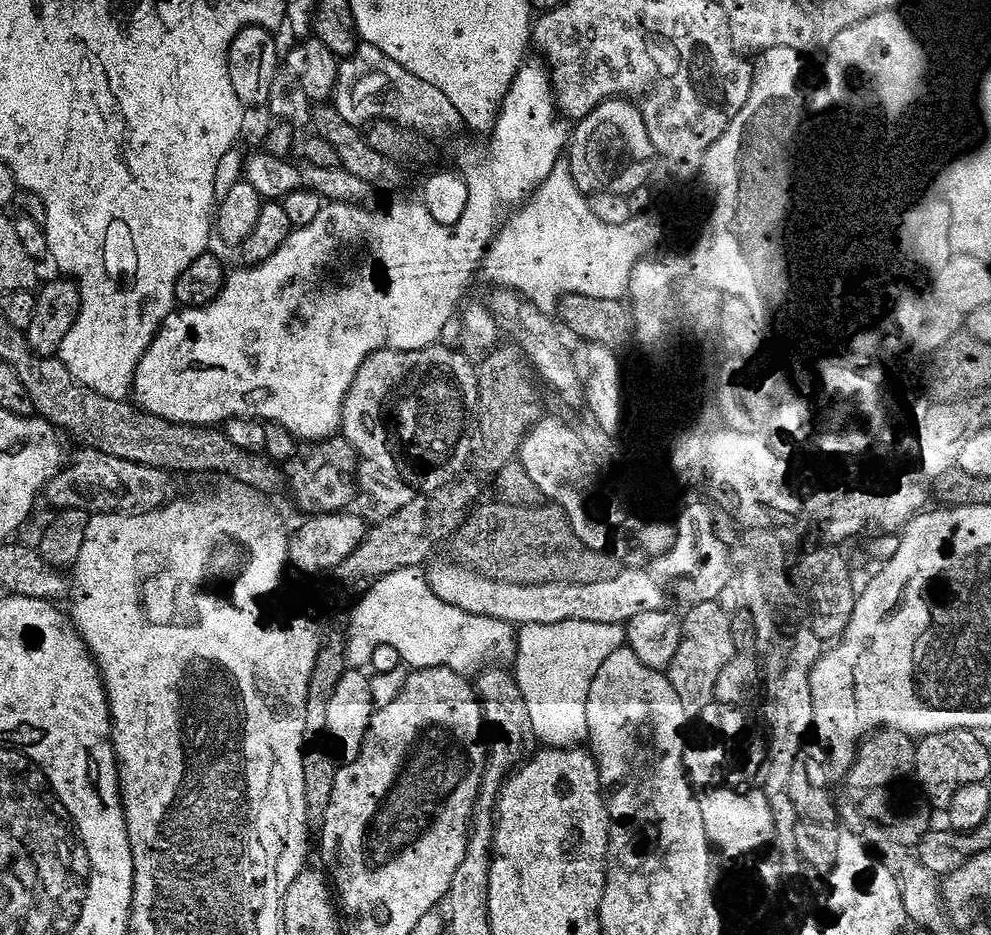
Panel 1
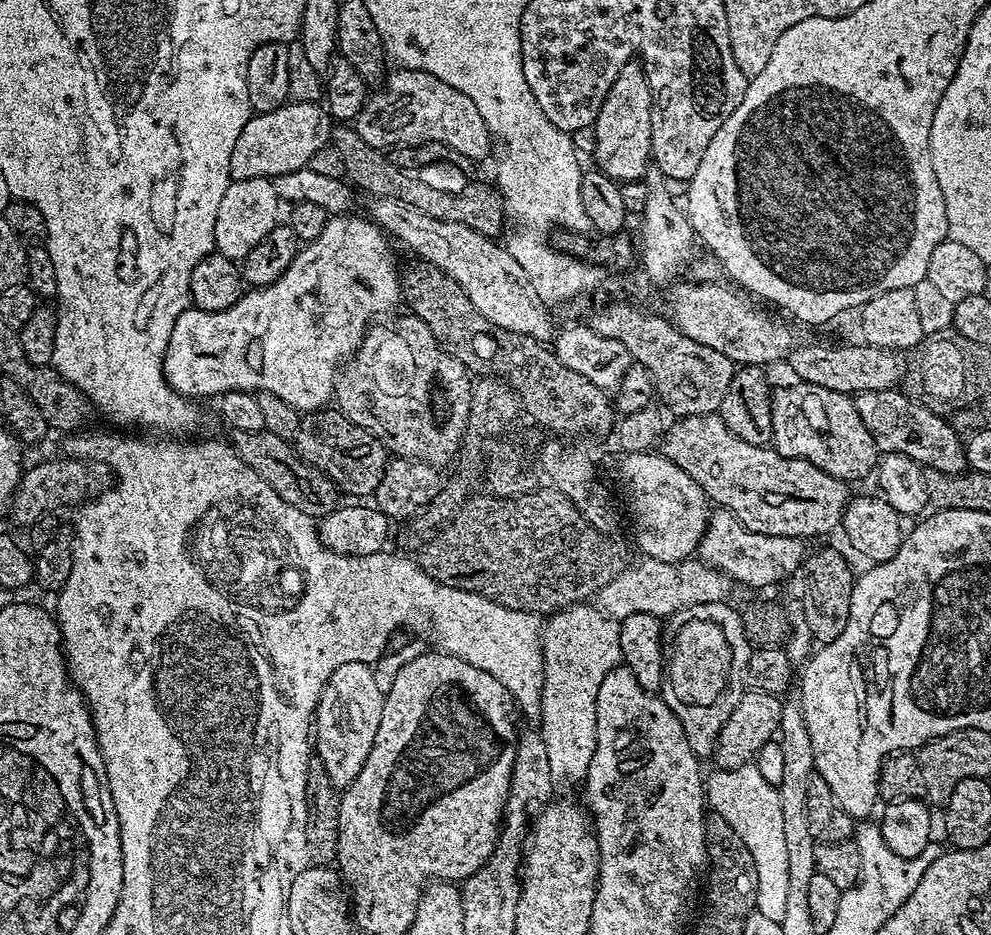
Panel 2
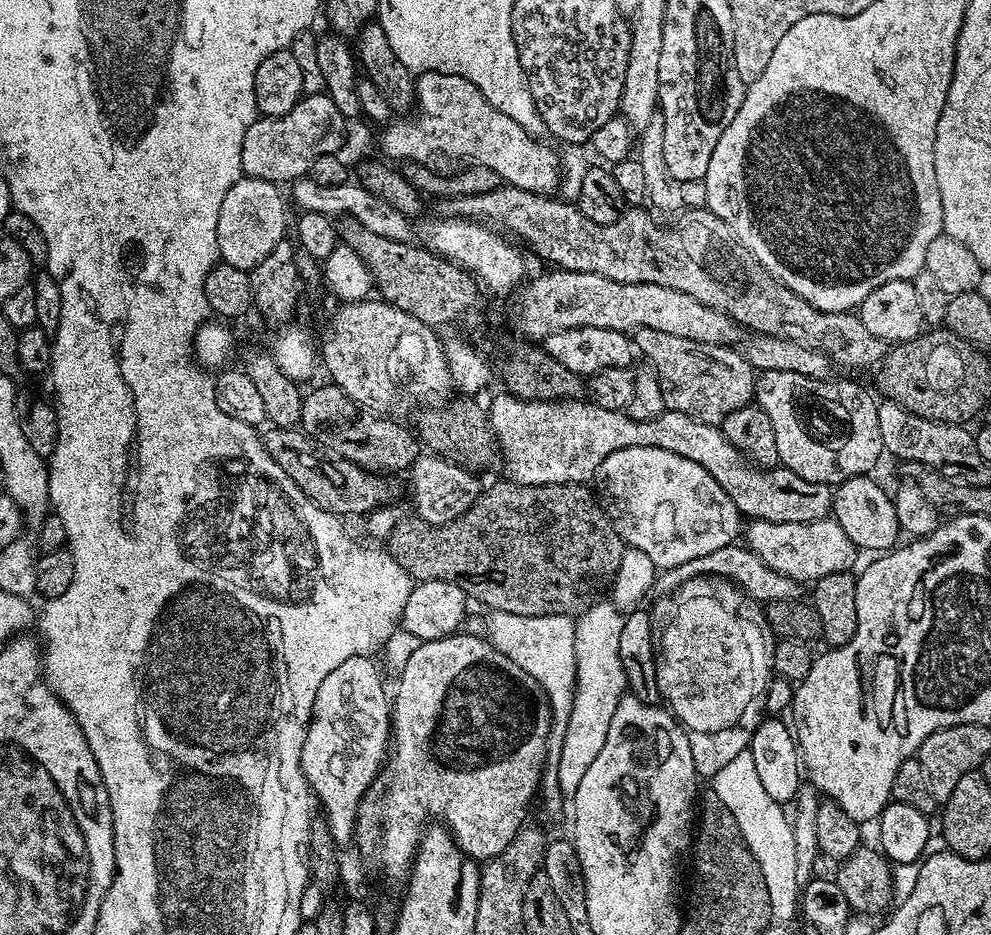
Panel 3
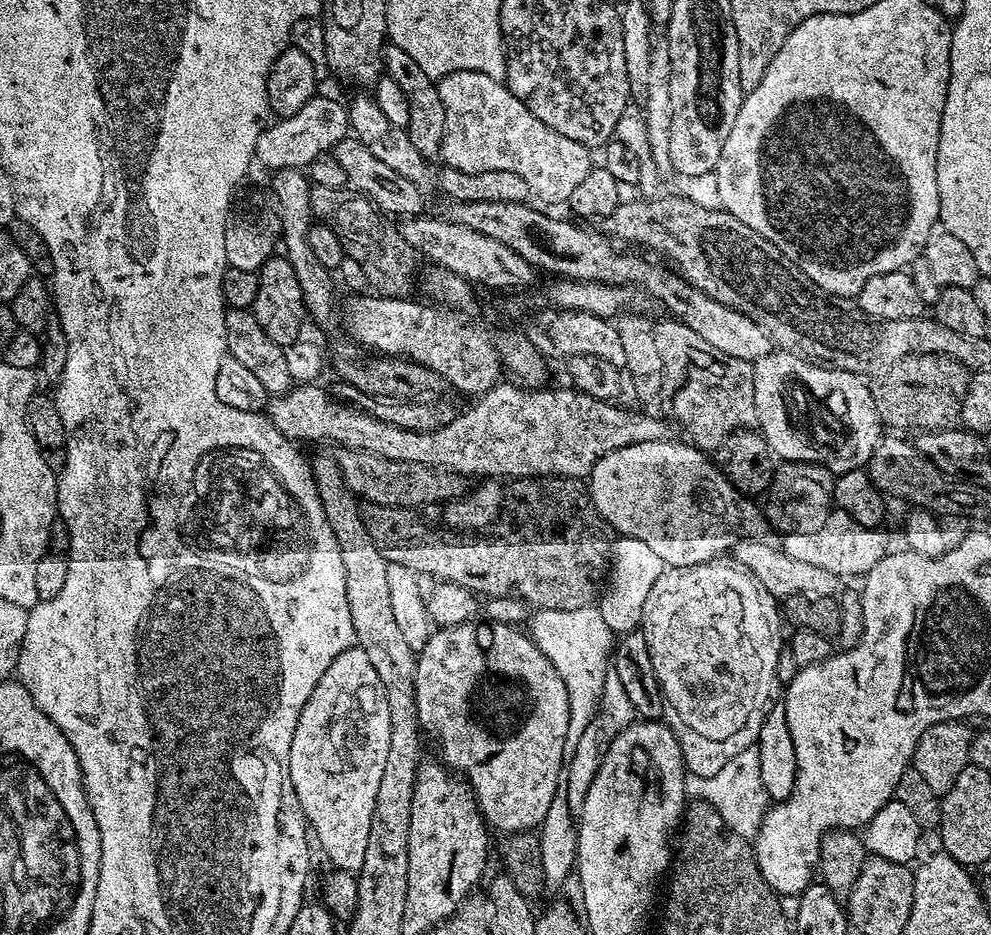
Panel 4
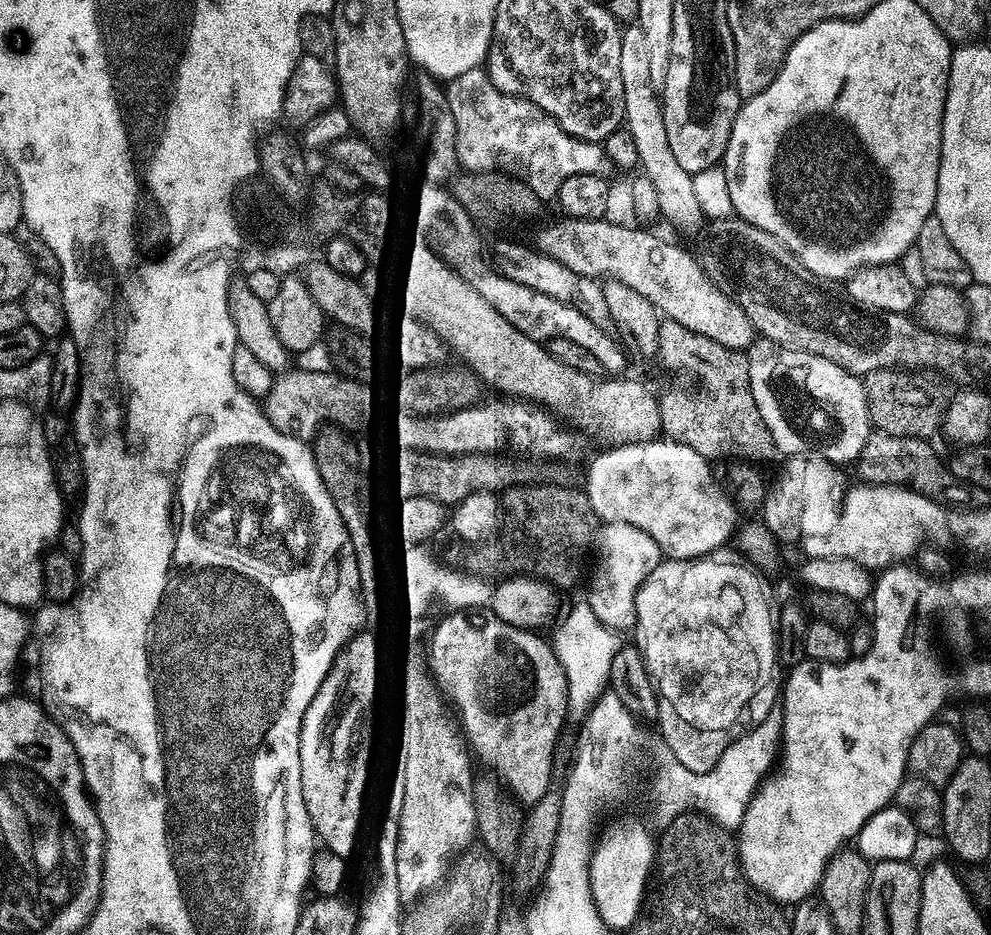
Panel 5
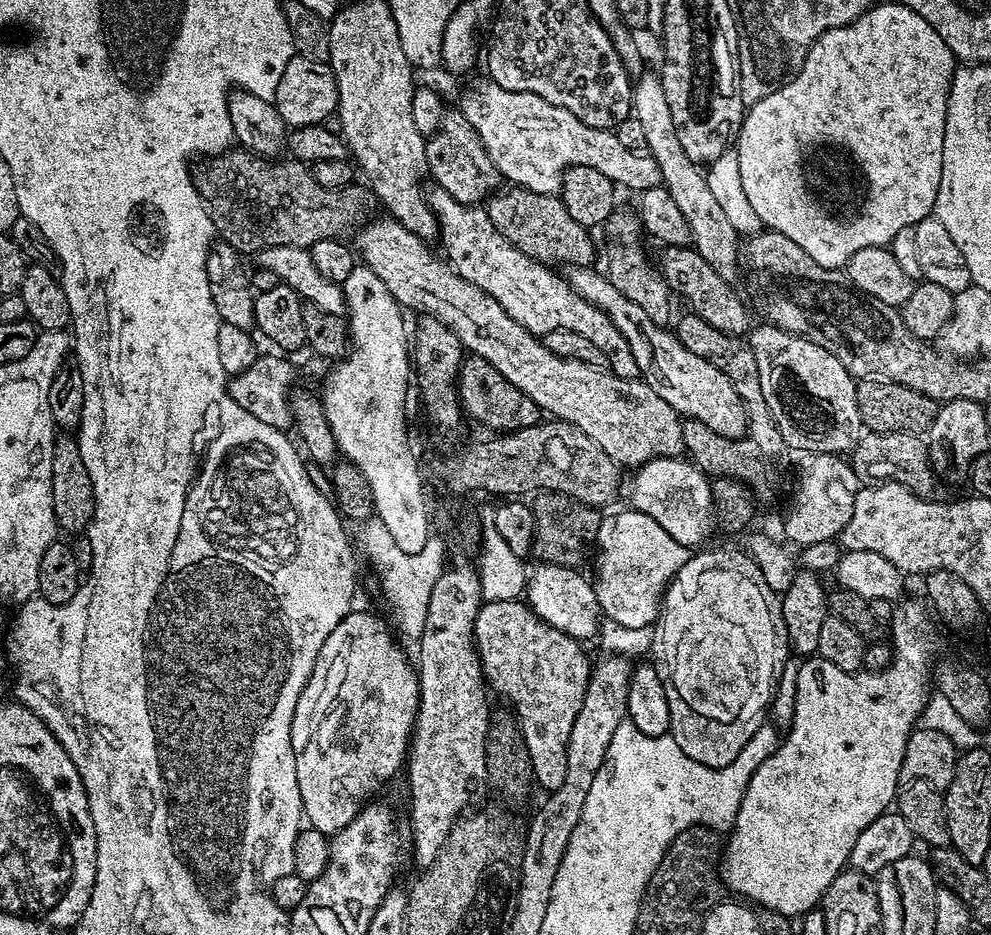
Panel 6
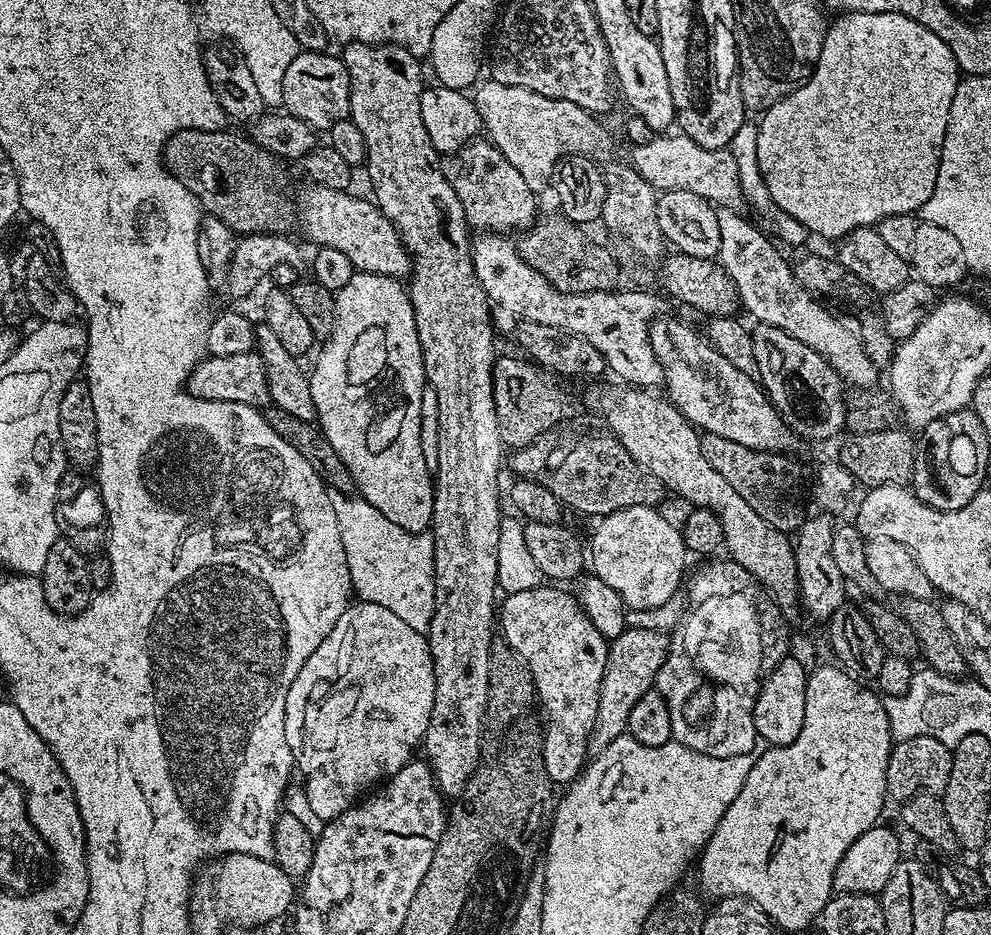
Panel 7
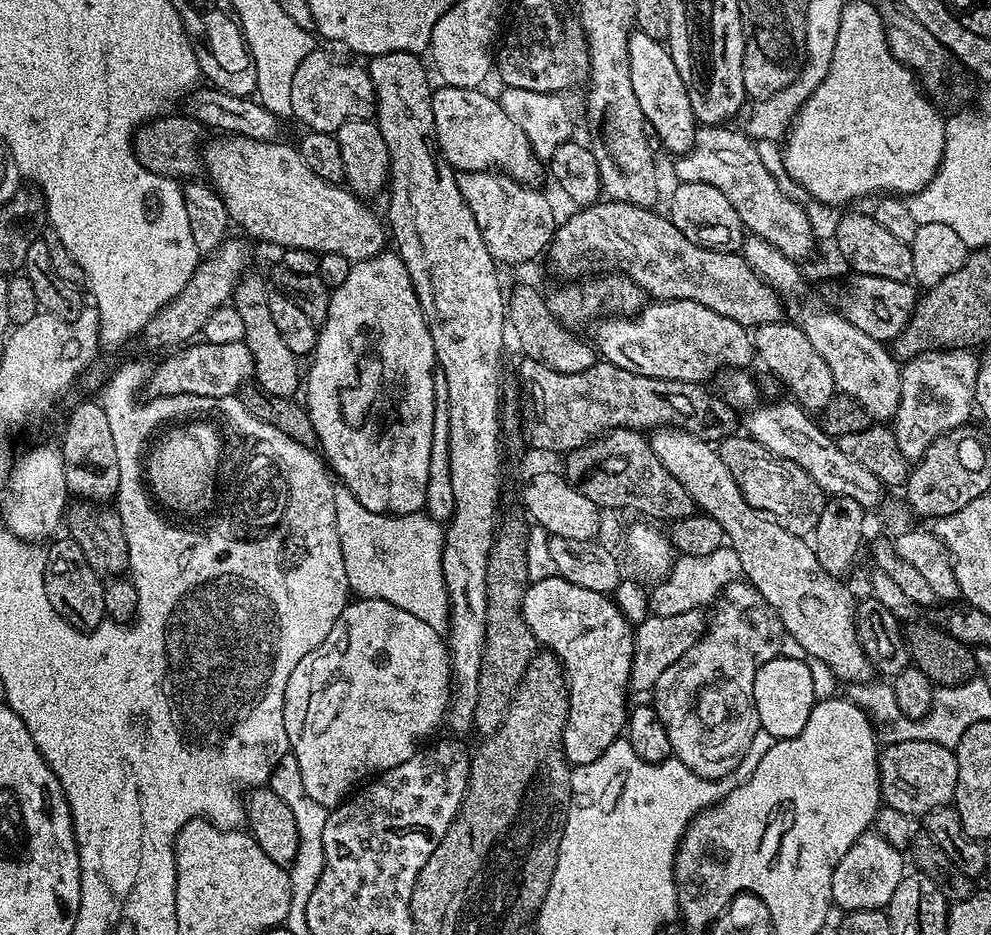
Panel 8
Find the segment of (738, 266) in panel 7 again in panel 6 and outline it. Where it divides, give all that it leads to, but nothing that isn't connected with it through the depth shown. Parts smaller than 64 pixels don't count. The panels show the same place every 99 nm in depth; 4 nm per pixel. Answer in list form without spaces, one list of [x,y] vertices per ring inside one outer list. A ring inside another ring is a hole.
[[[655,71],[646,72],[639,77],[640,81],[638,79],[635,81],[632,89],[632,106],[634,116],[642,122],[643,133],[646,134],[647,151],[658,162],[663,187],[668,189],[670,198],[678,202],[678,210],[682,210],[686,218],[690,240],[696,251],[702,258],[706,258],[706,262],[710,262],[710,266],[714,266],[714,270],[723,280],[735,281],[736,259],[741,259],[742,256],[741,237],[726,218],[726,214],[722,212],[717,199],[711,194],[705,173],[697,165],[692,164],[682,150],[670,116],[666,94],[662,94],[662,82],[659,75]]]

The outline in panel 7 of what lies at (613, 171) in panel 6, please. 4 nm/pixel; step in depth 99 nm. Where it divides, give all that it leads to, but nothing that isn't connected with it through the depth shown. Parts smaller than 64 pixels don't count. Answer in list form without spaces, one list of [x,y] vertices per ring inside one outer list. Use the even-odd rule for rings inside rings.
[[[489,79],[487,83],[481,83],[475,89],[477,92],[474,92],[476,109],[480,115],[483,131],[486,133],[487,139],[495,144],[497,150],[506,158],[506,162],[510,162],[510,166],[514,166],[514,170],[518,170],[518,174],[522,174],[526,186],[530,186],[532,192],[543,193],[543,188],[548,183],[553,183],[556,166],[565,156],[595,157],[596,152],[602,151],[607,146],[608,134],[596,121],[599,119],[582,106],[574,106],[574,102],[555,100],[518,86],[506,86],[494,79]],[[656,134],[652,142],[631,149],[631,167],[658,190],[690,190],[727,211],[739,211],[745,203],[736,160],[729,149],[702,148],[689,136]]]

